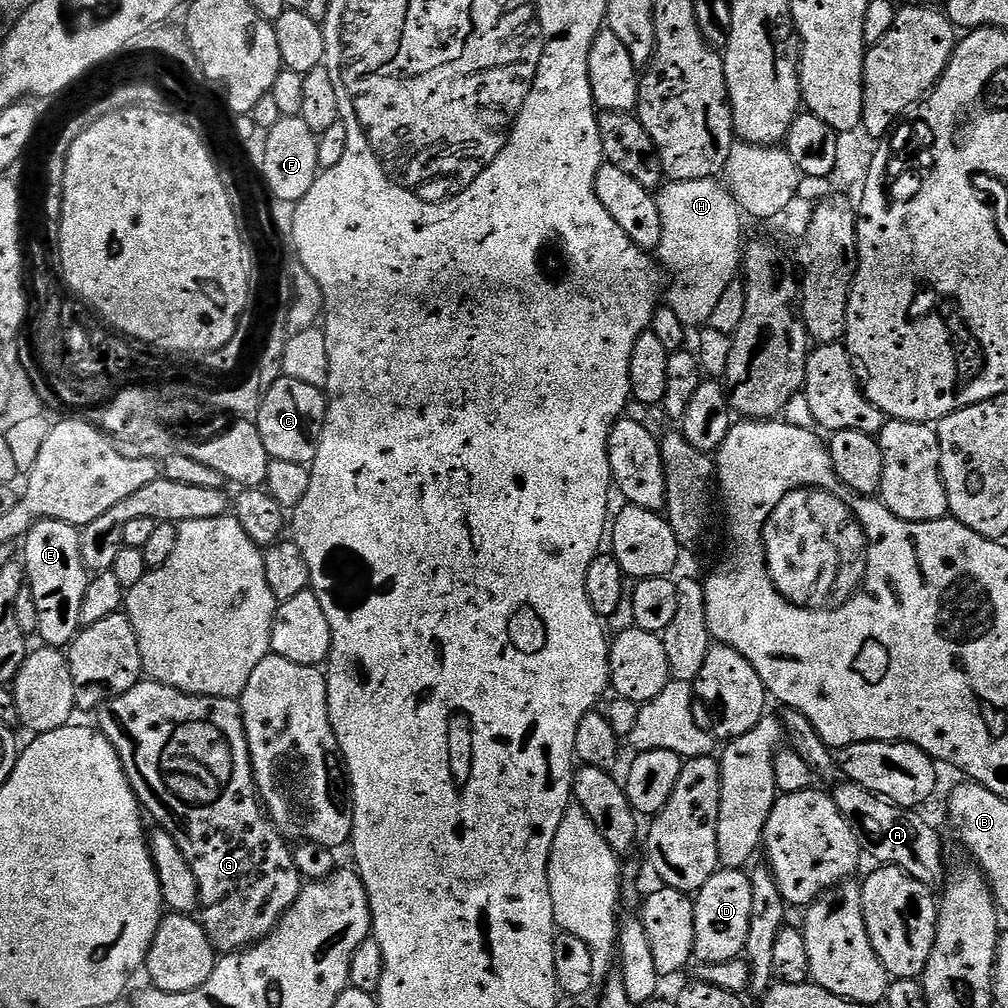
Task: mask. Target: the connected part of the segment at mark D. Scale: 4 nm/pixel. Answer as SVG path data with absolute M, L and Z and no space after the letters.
M720 868L694 896L694 956L701 965L721 964L743 957L746 938L750 934L752 891L749 873L738 868Z

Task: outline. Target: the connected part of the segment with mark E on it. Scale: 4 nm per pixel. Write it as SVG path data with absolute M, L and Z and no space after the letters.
M44 519L24 537L25 579L31 588L38 610L37 633L49 648L63 649L71 644L81 625L82 601L85 598L90 572L83 560L79 529L57 519Z

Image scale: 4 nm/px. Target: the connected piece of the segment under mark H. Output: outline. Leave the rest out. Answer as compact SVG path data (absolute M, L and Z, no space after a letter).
M716 178L710 180L677 180L675 182L668 182L655 193L655 198L656 205L660 211L660 217L662 218L662 238L660 239L660 246L658 249L658 260L662 265L663 271L667 273L667 275L668 272L672 275L672 289L670 289L669 292L667 289L666 304L667 307L674 310L674 314L678 314L678 318L682 318L685 328L696 330L709 323L711 314L714 313L714 308L718 305L718 302L721 301L723 294L731 287L737 279L738 273L741 271L742 240L740 244L740 218L742 219L742 211L739 205L736 204L735 199L732 197L727 187Z

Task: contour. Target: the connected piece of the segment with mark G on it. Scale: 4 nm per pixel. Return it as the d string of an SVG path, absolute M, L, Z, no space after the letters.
M144 678L130 690L126 690L126 694L115 696L103 705L98 715L100 715L99 731L103 732L104 737L116 748L118 758L124 767L124 773L128 775L128 781L134 790L136 799L140 802L141 809L149 817L152 815L156 819L155 823L171 834L174 842L178 842L178 846L182 846L182 854L186 854L186 862L190 870L194 870L194 878L198 882L200 891L198 919L203 924L213 948L217 953L227 954L251 948L259 940L265 940L275 930L276 923L283 918L286 910L290 910L290 906L298 898L302 887L302 877L292 857L293 849L289 841L280 835L280 831L268 819L268 813L264 811L260 803L260 793L256 791L256 779L252 773L252 755L248 749L248 739L239 703L221 696L201 696L195 692L184 692L180 688L171 688L168 684L161 684L158 680Z

